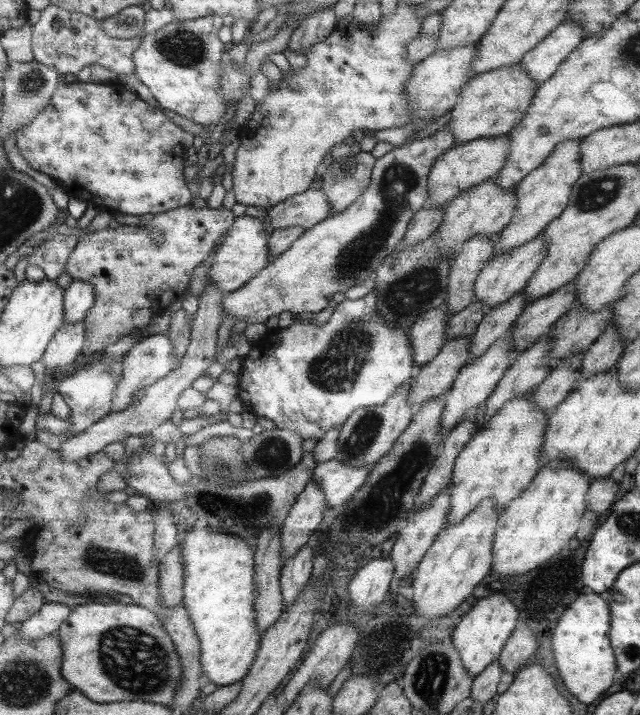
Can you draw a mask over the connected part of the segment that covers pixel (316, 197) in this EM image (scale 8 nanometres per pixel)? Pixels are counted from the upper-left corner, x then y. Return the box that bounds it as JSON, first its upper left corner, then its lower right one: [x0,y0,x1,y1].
[264,187,330,230]

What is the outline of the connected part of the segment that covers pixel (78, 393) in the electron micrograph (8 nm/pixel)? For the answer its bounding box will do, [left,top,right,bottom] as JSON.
[56,357,118,441]

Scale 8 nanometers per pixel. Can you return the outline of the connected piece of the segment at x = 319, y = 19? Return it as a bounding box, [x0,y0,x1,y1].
[288,6,337,52]

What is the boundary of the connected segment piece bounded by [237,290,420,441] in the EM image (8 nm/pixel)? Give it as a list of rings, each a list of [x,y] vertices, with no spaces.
[[[373,290],[360,300],[345,299],[342,303],[338,303],[334,308],[334,314],[322,328],[311,325],[309,322],[297,320],[288,328],[269,331],[261,341],[253,344],[247,356],[242,359],[238,383],[237,396],[242,399],[245,407],[251,409],[257,416],[268,418],[268,420],[274,422],[278,429],[292,430],[292,432],[298,433],[303,440],[314,438],[314,440],[320,441],[324,434],[329,433],[336,426],[344,425],[348,418],[358,409],[384,405],[394,393],[406,386],[413,379],[413,376],[419,373],[420,367],[413,364],[407,330],[402,329],[401,326],[392,327],[385,322],[385,319],[381,318],[381,315],[377,314],[377,296],[376,290]]]

